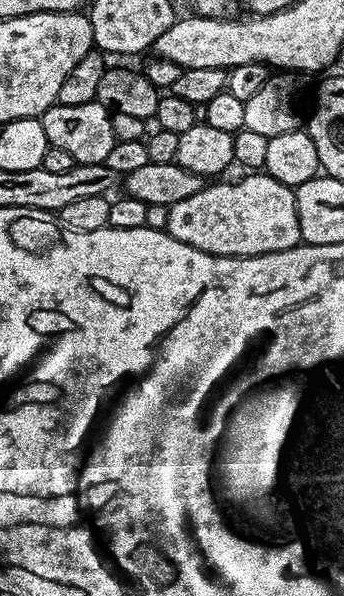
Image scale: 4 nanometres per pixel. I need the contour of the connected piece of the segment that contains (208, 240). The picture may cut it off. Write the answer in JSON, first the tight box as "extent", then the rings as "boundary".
{"extent":[168,172,301,258],"boundary":[[[248,172],[243,176],[245,178],[240,178],[237,182],[213,181],[204,185],[202,192],[194,192],[194,196],[187,200],[178,200],[178,204],[169,206],[168,234],[174,236],[174,240],[182,240],[182,244],[190,244],[190,248],[227,258],[249,258],[270,252],[286,252],[301,245],[295,189],[274,180],[266,172]]]}

